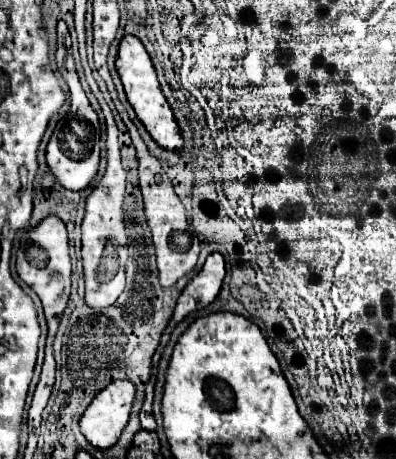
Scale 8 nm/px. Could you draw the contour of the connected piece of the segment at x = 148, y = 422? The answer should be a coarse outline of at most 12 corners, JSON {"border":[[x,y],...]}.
{"border":[[155,378],[147,384],[145,404],[139,420],[141,428],[155,432],[153,418],[153,388]]}

